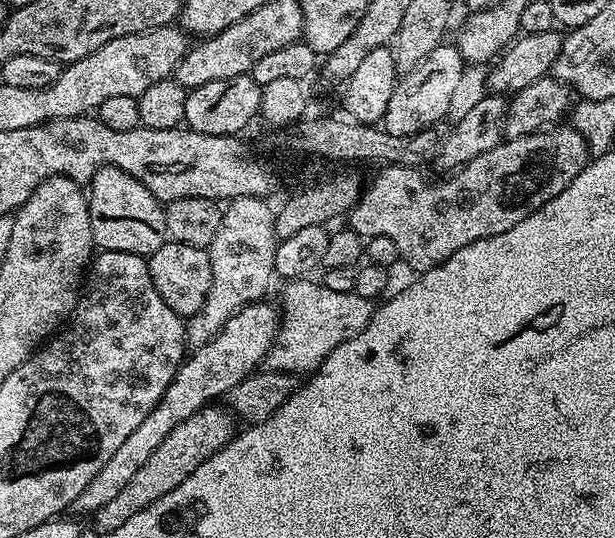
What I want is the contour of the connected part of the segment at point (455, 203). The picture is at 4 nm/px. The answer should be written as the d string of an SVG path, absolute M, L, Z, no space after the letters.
M558 124L552 128L542 128L533 134L502 140L491 152L475 156L467 165L456 171L446 182L432 186L424 178L422 171L408 166L385 164L373 178L373 183L364 187L363 193L347 215L348 229L368 240L375 236L387 236L395 243L395 248L402 263L413 269L413 272L424 272L443 264L459 248L487 236L499 236L507 228L515 228L519 220L531 216L547 200L559 196L579 172L591 161L591 155L583 136L572 125Z

